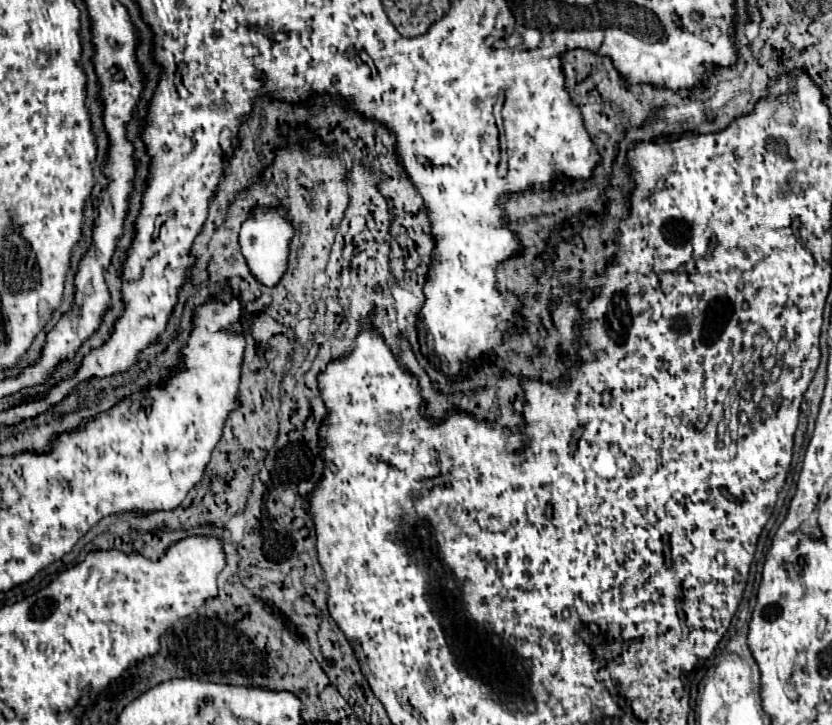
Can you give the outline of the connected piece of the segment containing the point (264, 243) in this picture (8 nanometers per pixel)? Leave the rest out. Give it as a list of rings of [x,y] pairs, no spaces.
[[[281,202],[275,206],[251,208],[249,218],[241,224],[239,244],[247,260],[247,266],[257,282],[261,282],[267,288],[273,288],[281,282],[281,276],[285,276],[289,268],[289,248],[291,248],[293,236],[295,236],[295,224],[289,218],[289,212],[283,208]]]

